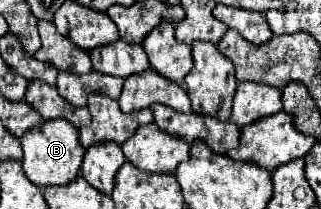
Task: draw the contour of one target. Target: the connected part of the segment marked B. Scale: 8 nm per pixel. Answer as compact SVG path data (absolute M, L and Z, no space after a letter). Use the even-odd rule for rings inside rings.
M51 119L45 121L41 127L33 127L25 133L25 137L21 137L21 145L23 145L23 171L29 177L29 181L33 181L39 187L47 187L47 185L65 185L69 181L73 181L79 175L81 169L81 161L85 155L85 147L79 141L79 131L77 127L73 127L73 123L65 121L65 119Z

